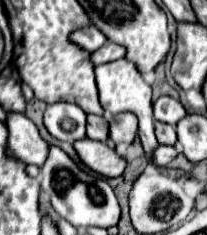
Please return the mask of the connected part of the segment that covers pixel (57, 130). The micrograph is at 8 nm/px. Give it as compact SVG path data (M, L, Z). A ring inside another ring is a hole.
M50 104L44 112L44 126L56 140L76 142L86 136L86 114L76 104Z

